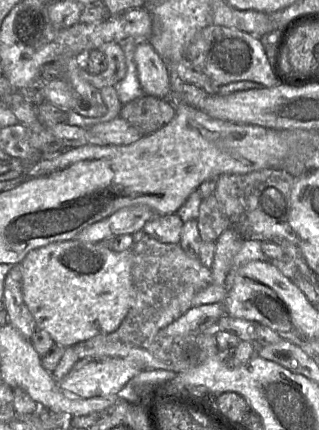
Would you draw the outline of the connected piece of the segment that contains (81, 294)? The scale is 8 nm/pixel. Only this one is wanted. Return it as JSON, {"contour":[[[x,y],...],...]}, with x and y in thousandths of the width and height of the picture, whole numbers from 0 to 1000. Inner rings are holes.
{"contour":[[[238,556],[97,581],[66,609],[63,626],[75,702],[116,765],[150,774],[169,798],[197,809],[364,770],[420,709],[417,605],[414,577],[357,586],[323,565],[263,565]]]}

